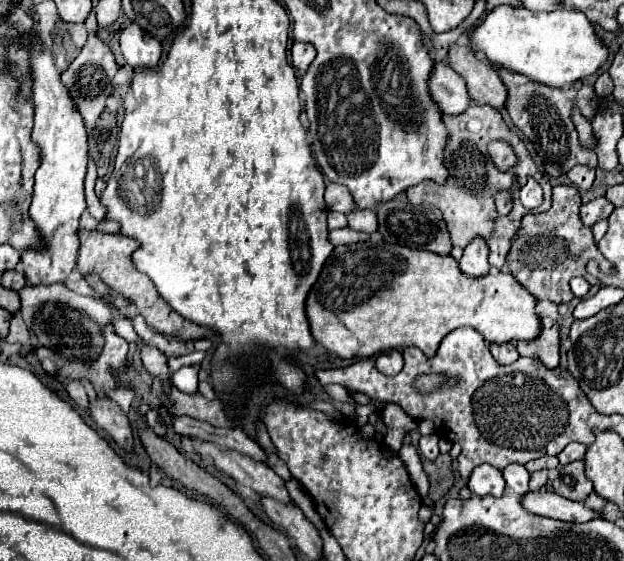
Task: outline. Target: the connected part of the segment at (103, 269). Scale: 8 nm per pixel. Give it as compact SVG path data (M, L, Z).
M79 231L79 239L81 239L81 247L79 247L79 261L77 261L77 269L81 275L87 273L95 273L99 275L105 285L109 289L115 289L117 293L123 293L123 297L127 297L137 311L145 317L147 325L163 335L177 335L183 337L185 341L193 341L193 339L203 339L209 335L215 335L213 329L209 327L201 327L197 323L191 323L187 319L183 319L179 313L175 313L167 301L157 293L155 285L149 281L149 277L141 271L135 269L131 255L133 251L139 249L139 241L135 241L133 237L127 235L109 235L109 233L101 233L101 231Z

